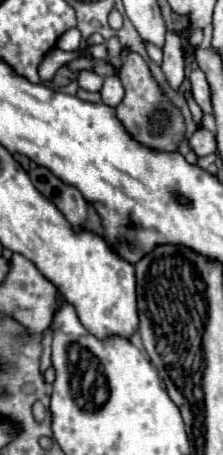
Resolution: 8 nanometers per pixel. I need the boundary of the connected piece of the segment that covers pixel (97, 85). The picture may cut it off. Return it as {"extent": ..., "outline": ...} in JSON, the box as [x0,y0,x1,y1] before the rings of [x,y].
{"extent":[78,71,104,91],"outline":[[[80,71],[78,73],[78,85],[86,91],[100,91],[102,83],[104,83],[104,79],[100,75],[96,75],[94,71]]]}

